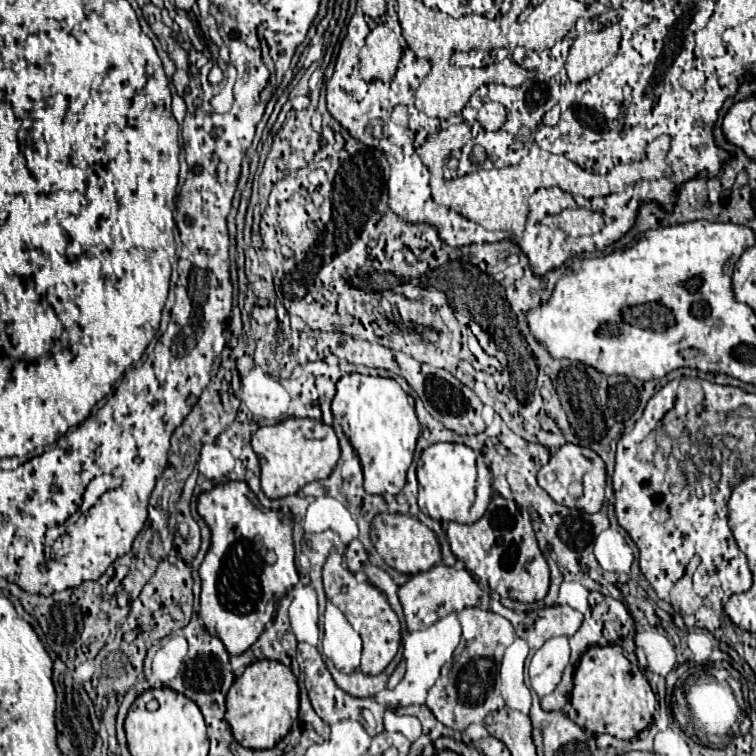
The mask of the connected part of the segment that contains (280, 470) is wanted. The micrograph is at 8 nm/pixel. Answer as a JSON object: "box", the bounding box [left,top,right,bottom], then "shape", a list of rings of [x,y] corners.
{"box":[252,418,340,500],"shape":[[[286,418],[274,426],[258,428],[252,434],[252,448],[260,460],[262,492],[272,500],[296,494],[308,482],[328,478],[340,458],[338,438],[332,426],[310,418]]]}

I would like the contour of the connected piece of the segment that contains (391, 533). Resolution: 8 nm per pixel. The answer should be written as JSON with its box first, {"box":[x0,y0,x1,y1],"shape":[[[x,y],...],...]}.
{"box":[370,514,442,574],"shape":[[[378,514],[372,520],[370,528],[370,538],[376,548],[376,552],[384,558],[384,562],[392,568],[396,568],[402,574],[418,574],[430,570],[434,564],[442,562],[440,556],[440,544],[436,540],[436,534],[424,526],[418,518],[414,516],[404,516],[404,514]]]}

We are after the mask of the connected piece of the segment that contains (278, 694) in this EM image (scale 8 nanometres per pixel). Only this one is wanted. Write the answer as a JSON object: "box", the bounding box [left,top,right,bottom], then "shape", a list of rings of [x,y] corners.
{"box":[226,660,298,750],"shape":[[[256,660],[236,676],[232,688],[226,694],[226,722],[232,728],[234,738],[254,750],[272,748],[280,742],[292,722],[298,718],[298,682],[288,666],[276,660]]]}

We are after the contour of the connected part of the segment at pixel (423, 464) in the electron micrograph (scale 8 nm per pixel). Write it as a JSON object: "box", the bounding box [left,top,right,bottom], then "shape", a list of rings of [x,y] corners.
{"box":[417,442,492,524],"shape":[[[438,442],[428,446],[418,460],[417,503],[420,510],[434,520],[454,520],[460,524],[472,524],[482,518],[492,498],[492,476],[482,456],[472,448],[454,442]]]}

